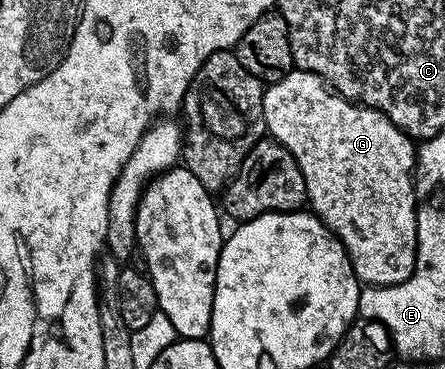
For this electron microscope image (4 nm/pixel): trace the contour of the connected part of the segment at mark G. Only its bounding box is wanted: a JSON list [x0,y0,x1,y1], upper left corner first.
[264,69,417,287]

